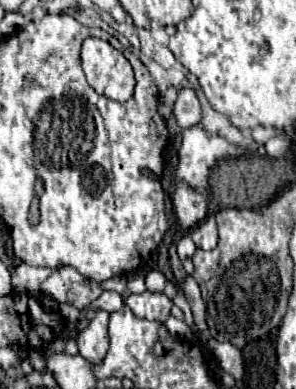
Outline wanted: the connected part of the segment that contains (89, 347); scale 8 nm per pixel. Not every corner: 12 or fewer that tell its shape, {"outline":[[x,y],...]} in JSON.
{"outline":[[98,311],[78,335],[80,355],[94,365],[108,351],[110,313]]}

